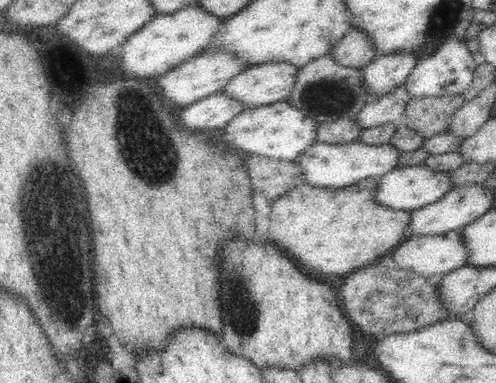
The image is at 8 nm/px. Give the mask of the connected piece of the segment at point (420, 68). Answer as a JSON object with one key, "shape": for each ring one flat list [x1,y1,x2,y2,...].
{"shape":[[454,36,448,37,448,40,437,48,435,54,417,60,413,70,405,77,404,87,409,97,433,99,443,95,463,94,471,86,473,72,478,66,473,61,471,53,467,51,466,41,466,39,459,41]]}

